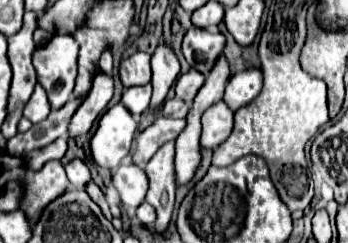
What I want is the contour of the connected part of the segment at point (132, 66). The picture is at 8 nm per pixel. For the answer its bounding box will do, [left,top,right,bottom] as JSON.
[119,52,151,88]

